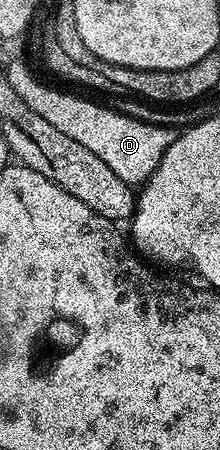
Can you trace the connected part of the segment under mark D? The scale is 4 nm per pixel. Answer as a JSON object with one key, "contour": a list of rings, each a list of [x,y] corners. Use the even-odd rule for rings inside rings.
{"contour":[[[78,94],[73,99],[73,104],[67,102],[65,106],[65,128],[69,130],[69,122],[73,120],[75,142],[79,142],[86,150],[91,150],[91,154],[103,158],[103,162],[107,162],[107,166],[111,166],[111,170],[115,170],[115,174],[119,174],[119,178],[123,178],[123,182],[131,186],[144,185],[159,166],[163,154],[167,154],[175,135],[174,129],[164,128],[161,124],[148,124],[147,121],[136,120],[125,112],[104,108],[103,105],[88,100],[84,94]]]}

